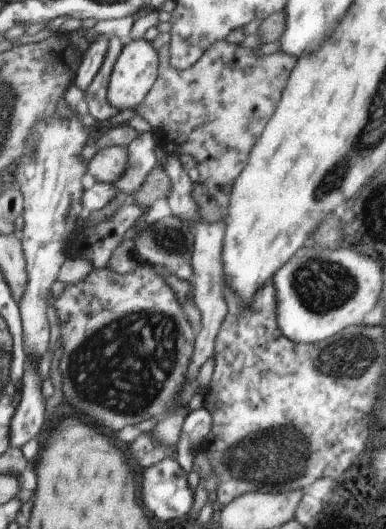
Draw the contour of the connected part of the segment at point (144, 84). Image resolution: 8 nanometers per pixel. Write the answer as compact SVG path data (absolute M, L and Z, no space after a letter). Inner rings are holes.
M127 38L123 42L123 48L115 60L111 78L109 78L109 86L107 86L107 100L113 108L119 110L119 114L125 112L125 108L137 108L145 96L149 94L149 90L153 88L153 84L157 82L157 50L153 50L153 44L147 42L145 38L137 38L131 40Z

